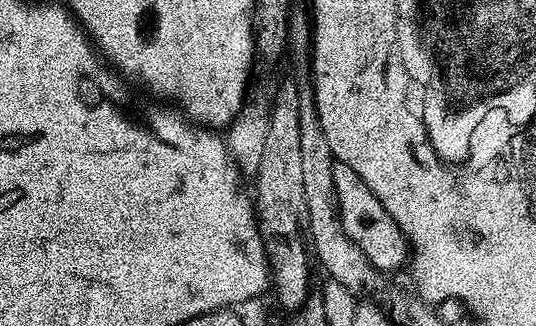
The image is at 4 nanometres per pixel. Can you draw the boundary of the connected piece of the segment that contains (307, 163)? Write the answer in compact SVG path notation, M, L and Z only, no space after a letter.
M307 80L299 82L299 103L301 104L301 169L305 176L305 196L307 197L307 226L313 239L313 254L319 262L332 274L338 285L346 288L352 295L358 296L362 290L371 290L375 281L381 278L380 271L353 244L353 240L345 232L339 219L339 197L335 187L336 161L331 154L329 142L321 128L321 120L317 116L315 91Z

